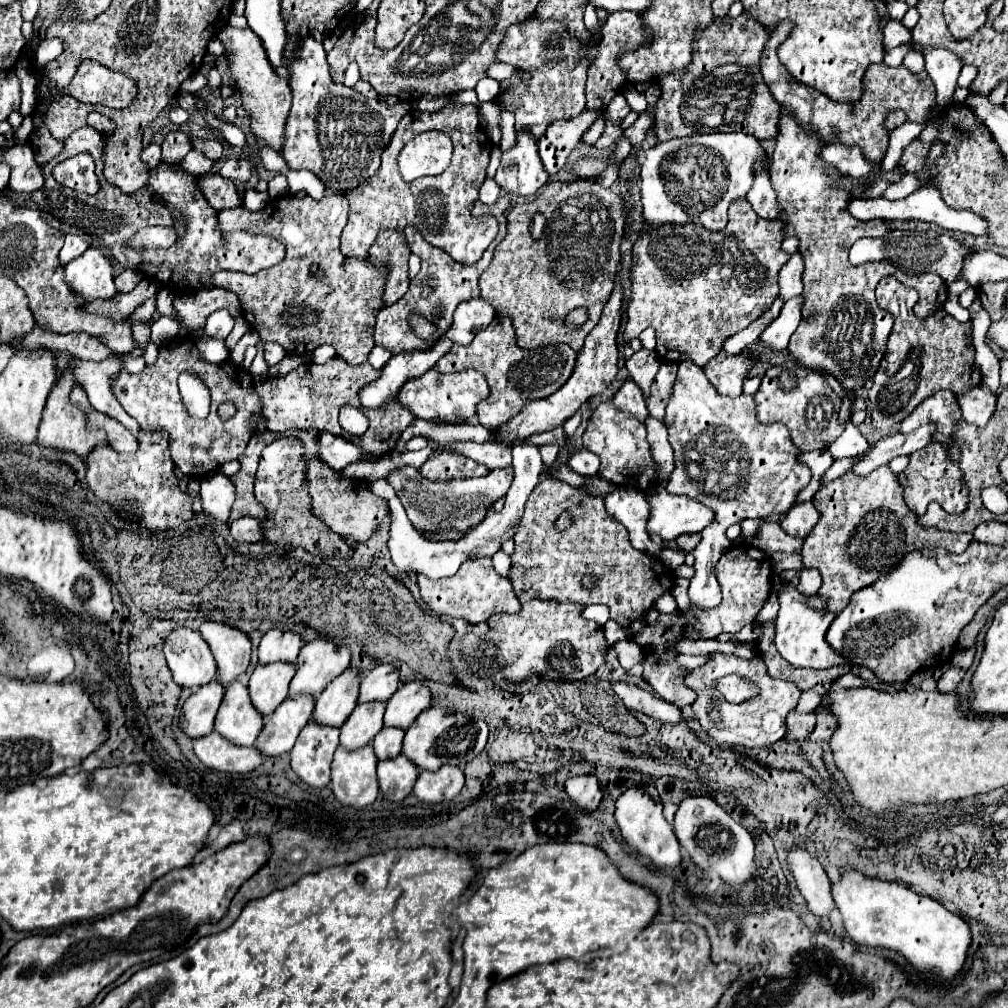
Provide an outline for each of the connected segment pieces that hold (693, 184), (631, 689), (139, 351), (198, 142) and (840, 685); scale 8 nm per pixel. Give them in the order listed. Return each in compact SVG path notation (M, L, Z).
M706 133L706 135L694 135L694 137L686 137L686 139L670 139L666 143L658 143L656 147L652 147L650 151L644 153L644 161L640 167L640 193L642 193L642 207L644 207L644 221L648 231L656 229L656 227L664 227L664 225L688 225L688 223L696 223L702 225L710 231L722 231L722 227L726 227L728 223L728 207L740 199L746 197L746 193L752 189L754 181L756 181L756 163L762 163L764 167L770 165L770 157L764 151L762 143L758 139L754 139L754 135L746 135L746 133Z
M614 683L612 685L616 695L624 701L624 705L632 711L640 711L644 715L648 715L654 721L660 723L670 723L670 725L678 725L680 721L684 721L682 711L674 705L668 703L636 685L626 685L626 683Z
M136 323L136 327L132 329L132 335L134 335L134 339L136 339L136 347L132 347L132 351L128 351L128 355L132 355L132 357L142 357L146 345L150 343L150 325Z
M192 137L192 145L194 145L198 151L202 151L208 159L212 159L212 161L218 161L218 159L222 157L222 151L224 151L224 147L222 147L220 141L208 141L208 139Z
M846 673L846 675L842 675L842 677L838 677L834 683L832 683L832 687L830 689L844 689L844 687L866 687L868 683L864 681L864 679L860 679L860 677L854 677L852 673Z

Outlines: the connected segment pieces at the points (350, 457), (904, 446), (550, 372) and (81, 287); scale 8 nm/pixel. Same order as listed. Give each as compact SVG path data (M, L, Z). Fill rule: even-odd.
M328 431L318 433L316 445L318 445L320 461L334 467L336 471L346 467L348 463L354 463L354 461L360 461L360 459L374 459L372 455L366 455L364 451L354 447L354 443L350 443L348 439L336 437L336 435L328 433Z
M920 427L918 431L910 433L910 435L902 435L902 433L892 433L884 439L880 439L876 445L872 445L866 455L858 457L852 473L854 475L868 475L870 471L888 465L894 457L900 455L912 455L918 449L924 449L930 443L930 435L932 435L934 427Z
M496 315L494 321L486 331L480 331L470 345L454 345L438 363L436 369L440 373L458 373L462 369L476 369L480 371L490 385L490 399L488 399L488 411L486 407L478 409L478 421L486 429L494 431L496 427L508 423L526 403L534 399L544 399L552 393L556 393L570 377L576 353L564 345L548 345L548 347L538 347L532 351L520 349L516 345L516 333L508 317Z
M90 247L78 259L64 265L64 283L84 301L108 299L114 295L116 287L112 279L112 265L98 247Z

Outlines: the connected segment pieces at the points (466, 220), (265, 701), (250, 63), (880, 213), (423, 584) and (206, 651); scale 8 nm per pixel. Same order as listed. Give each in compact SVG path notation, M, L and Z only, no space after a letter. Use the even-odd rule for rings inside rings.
M450 105L436 113L426 113L418 109L408 111L400 119L398 129L394 131L390 143L382 151L380 169L366 183L344 193L350 205L350 215L342 231L342 245L340 245L342 253L346 257L368 259L368 251L382 229L404 231L408 225L414 225L430 245L446 251L452 259L466 265L478 261L486 251L486 247L494 241L498 231L498 229L490 229L496 225L494 221L486 221L486 225L478 225L470 215L474 203L478 201L478 191L486 179L490 151L492 151L492 139L488 139L488 135L478 123L476 105ZM432 129L450 135L454 143L452 165L448 165L448 169L442 175L420 177L408 183L398 173L398 165L396 165L398 151L412 137Z
M272 663L258 665L250 677L250 699L252 705L264 715L272 715L276 707L288 697L288 685L294 677L294 665Z
M226 25L218 39L224 43L226 49L226 63L228 63L228 75L232 87L242 97L242 107L250 117L250 133L256 137L260 145L272 147L276 151L282 151L284 137L286 137L286 119L292 107L290 99L290 87L286 87L286 77L280 77L274 67L268 61L266 49L262 47L262 41L254 31L250 29L236 29L232 25Z
M934 185L920 187L918 191L914 191L912 195L908 195L902 201L888 201L884 197L876 197L876 199L868 199L868 201L862 201L860 199L860 203L858 203L856 199L852 199L848 203L848 211L850 211L850 215L854 215L860 221L868 221L868 219L874 219L874 217L878 217L878 219L920 219L920 221L936 223L942 229L970 233L970 235L976 235L976 237L986 233L986 221L984 219L980 219L978 215L968 213L968 211L956 211L952 207L946 207L946 203L942 201L940 189L934 187Z
M478 559L478 561L466 561L458 569L456 575L446 579L430 581L424 575L418 575L418 587L422 593L424 603L436 613L436 615L448 615L448 617L460 617L468 623L480 623L488 621L492 615L498 613L518 613L522 609L522 603L518 601L512 583L504 577L500 577L490 559Z
M176 627L166 639L164 651L172 677L180 687L198 689L216 677L214 657L200 633Z

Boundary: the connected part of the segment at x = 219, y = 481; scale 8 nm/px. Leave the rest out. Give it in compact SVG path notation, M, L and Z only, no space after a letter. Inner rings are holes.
M214 471L200 481L200 495L202 495L202 509L216 521L228 523L230 521L230 507L234 503L234 485L232 481Z

